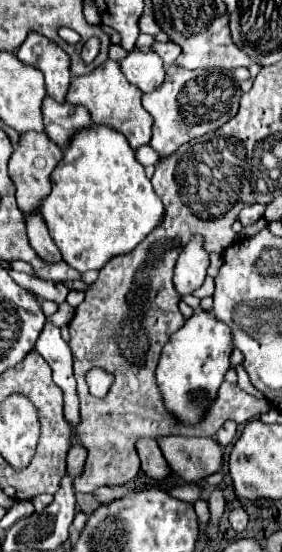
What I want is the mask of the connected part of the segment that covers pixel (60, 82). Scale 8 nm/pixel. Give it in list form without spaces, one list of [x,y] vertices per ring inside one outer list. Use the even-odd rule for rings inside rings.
[[[30,33],[28,39],[16,51],[18,59],[26,65],[40,69],[46,77],[48,95],[64,103],[70,87],[70,57],[52,41],[38,33]]]

